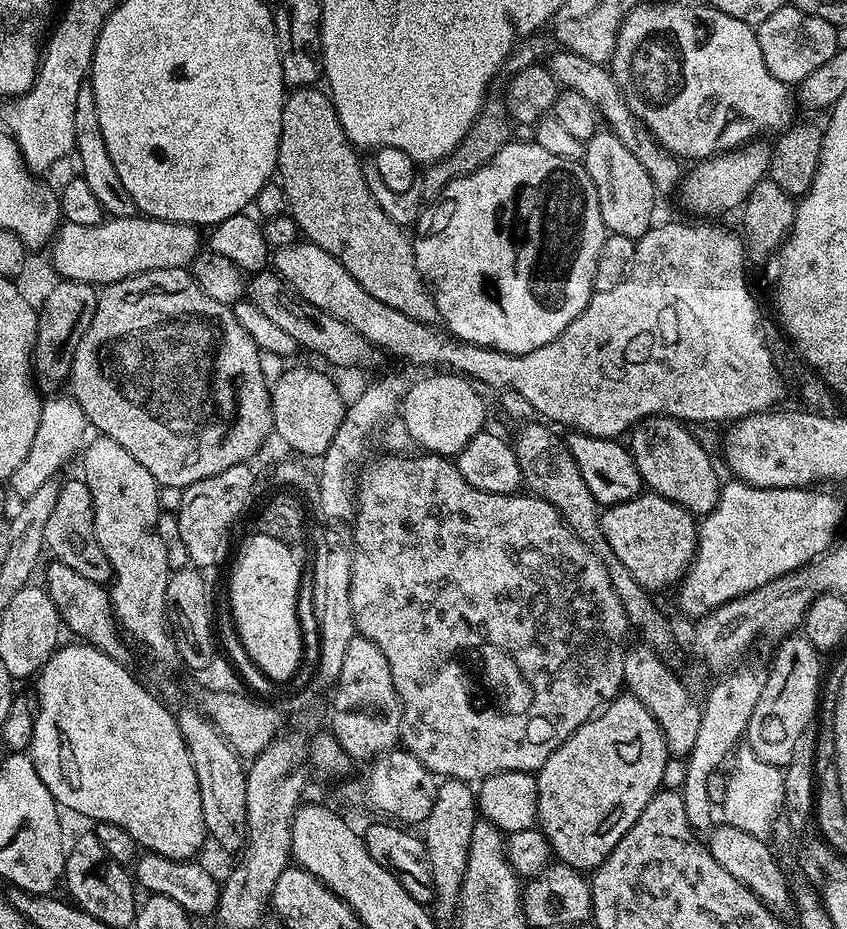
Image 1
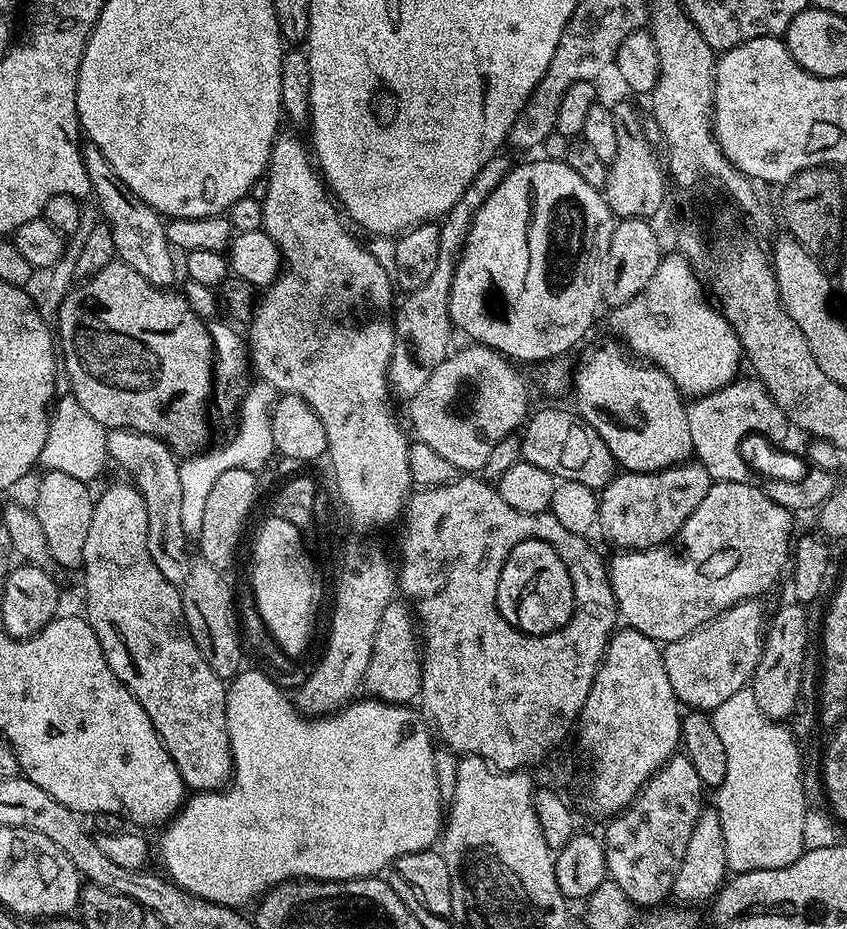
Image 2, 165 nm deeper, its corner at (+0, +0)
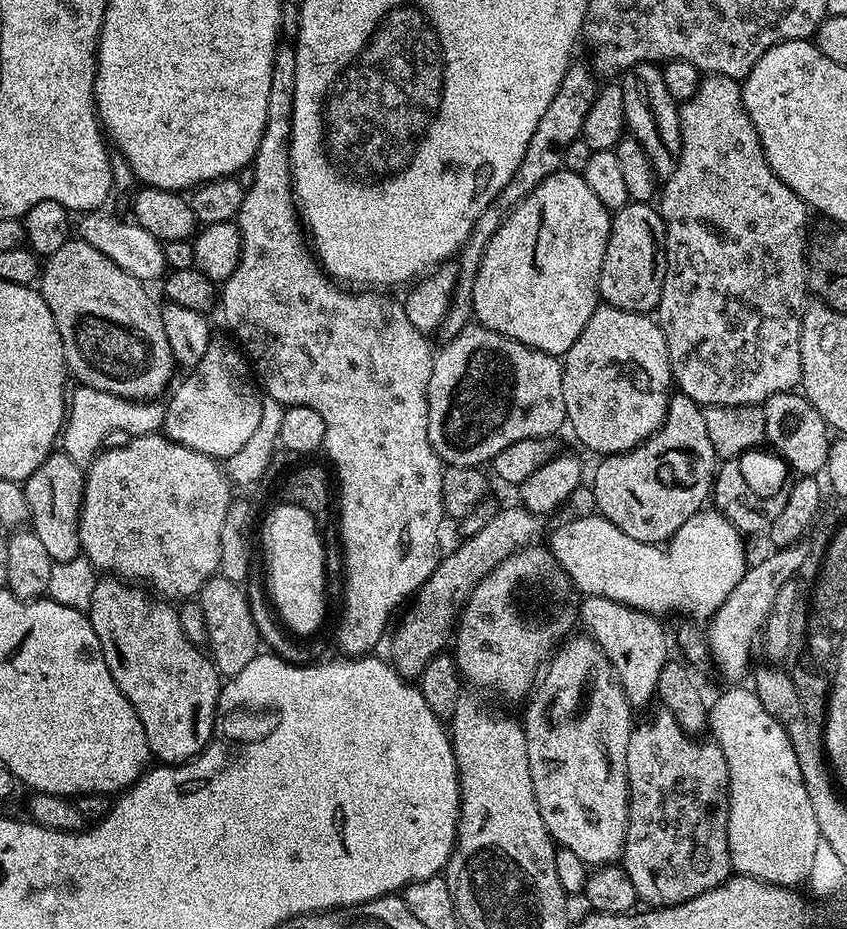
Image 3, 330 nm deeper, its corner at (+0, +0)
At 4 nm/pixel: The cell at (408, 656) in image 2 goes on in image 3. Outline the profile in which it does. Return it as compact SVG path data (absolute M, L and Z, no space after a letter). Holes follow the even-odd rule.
M523 506L496 510L488 520L469 540L464 540L460 548L452 553L441 555L438 566L430 578L420 585L414 603L420 609L409 620L404 620L391 633L392 656L390 663L397 674L405 678L419 678L432 656L443 653L449 647L454 625L458 620L458 610L463 609L465 600L472 593L476 581L490 574L506 558L522 548L535 545L536 540L544 532L545 517L526 510Z

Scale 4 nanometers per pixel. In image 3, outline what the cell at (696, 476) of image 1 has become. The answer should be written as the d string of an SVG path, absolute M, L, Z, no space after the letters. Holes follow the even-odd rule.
M601 303L590 322L582 330L578 342L562 357L562 402L566 402L566 424L592 452L611 454L629 452L660 429L668 414L668 401L674 388L672 367L666 338L659 323L651 315L630 310L618 310Z

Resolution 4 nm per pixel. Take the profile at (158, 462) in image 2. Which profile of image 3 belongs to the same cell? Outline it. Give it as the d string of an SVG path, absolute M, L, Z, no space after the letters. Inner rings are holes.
M217 337L207 347L198 366L185 376L187 377L180 384L178 382L175 385L177 388L168 404L165 403L163 435L215 460L227 460L246 446L261 425L264 402L260 398L262 394L251 363L239 347L234 344L232 346L226 339Z

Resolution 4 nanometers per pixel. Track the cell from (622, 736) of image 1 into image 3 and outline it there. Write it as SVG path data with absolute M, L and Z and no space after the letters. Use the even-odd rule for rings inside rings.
M584 596L578 604L578 620L585 624L587 635L599 645L604 651L612 669L616 672L616 678L620 681L620 685L624 688L626 698L633 706L640 704L648 704L654 700L656 696L656 687L658 686L658 676L662 674L662 666L668 663L670 653L668 653L668 640L670 644L670 636L664 633L664 628L659 619L653 616L651 612L643 612L637 608L616 602L605 596Z

